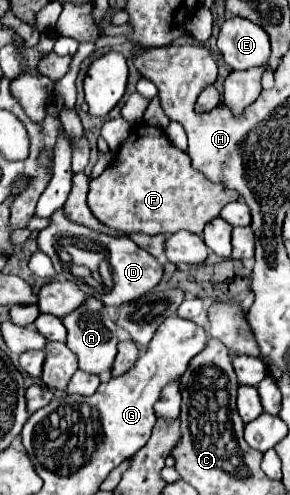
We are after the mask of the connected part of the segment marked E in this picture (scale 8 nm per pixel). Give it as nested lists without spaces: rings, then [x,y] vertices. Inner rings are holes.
[[[231,16],[219,30],[217,46],[223,60],[233,70],[249,70],[255,66],[265,66],[269,62],[269,36],[263,28],[251,20]]]

